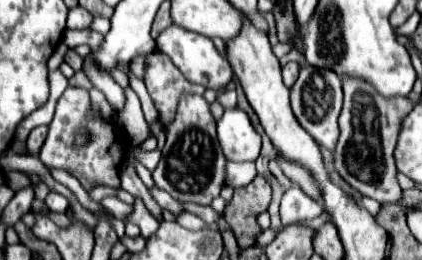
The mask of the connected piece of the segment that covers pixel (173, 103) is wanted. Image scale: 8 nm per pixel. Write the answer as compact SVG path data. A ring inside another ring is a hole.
M155 51L155 55L151 55L151 59L147 61L147 91L159 113L175 113L181 93L204 94L204 86L187 83L187 79L180 76L171 59L167 59L167 55L163 55L161 51Z

